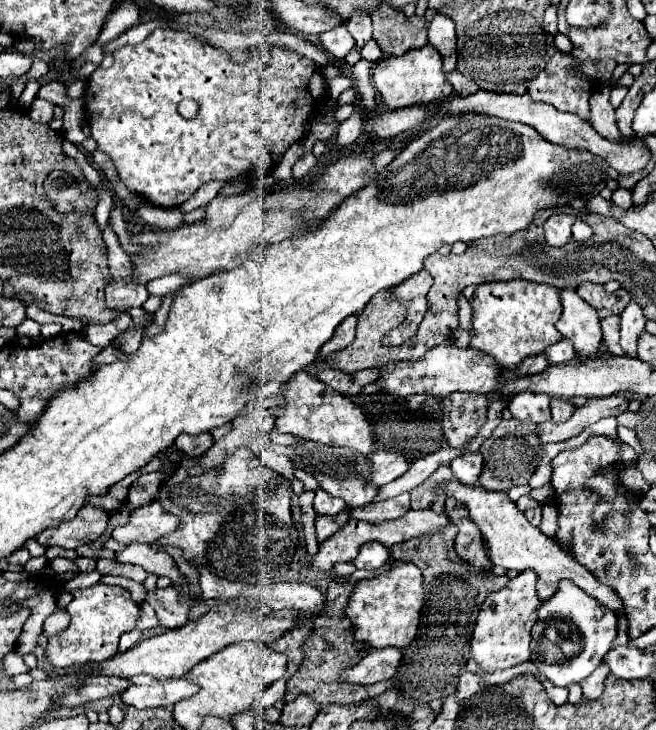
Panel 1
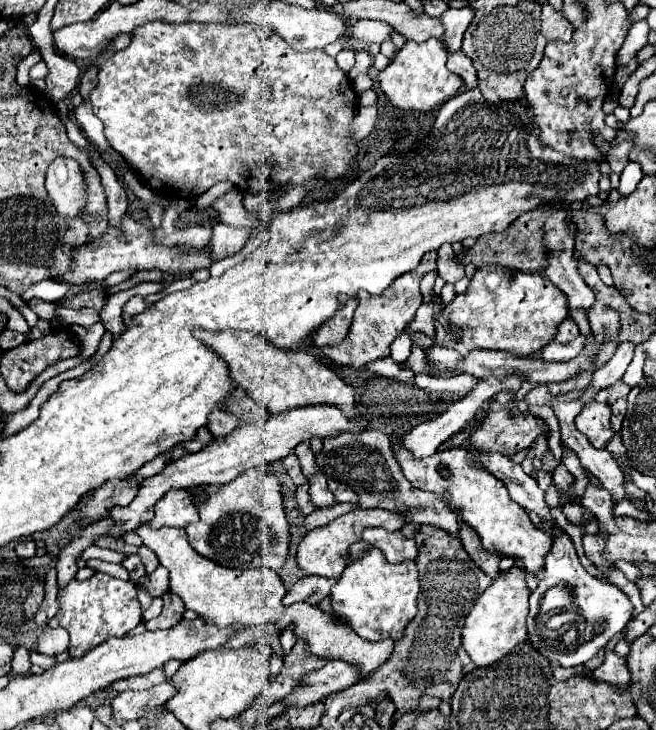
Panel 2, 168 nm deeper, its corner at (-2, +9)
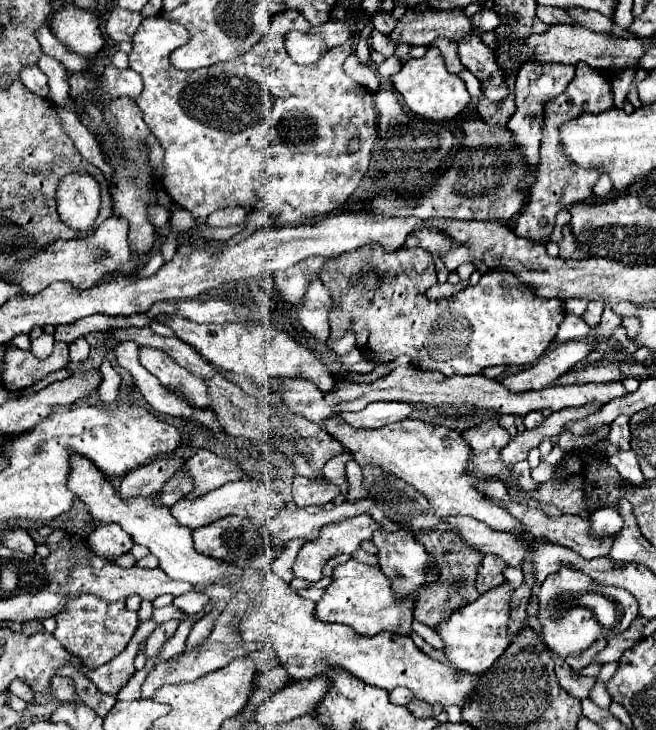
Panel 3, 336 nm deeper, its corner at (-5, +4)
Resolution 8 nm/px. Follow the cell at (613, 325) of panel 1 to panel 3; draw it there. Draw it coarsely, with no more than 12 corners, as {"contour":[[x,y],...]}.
{"contour":[[588,304],[582,314],[588,326],[600,322],[604,304]]}

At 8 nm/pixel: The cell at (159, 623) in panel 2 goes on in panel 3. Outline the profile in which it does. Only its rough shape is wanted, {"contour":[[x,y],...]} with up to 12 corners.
{"contour":[[168,620],[148,636],[146,660],[160,654],[180,620]]}

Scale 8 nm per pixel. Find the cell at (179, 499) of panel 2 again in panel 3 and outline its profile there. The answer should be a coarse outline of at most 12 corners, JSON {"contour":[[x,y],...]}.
{"contour":[[236,480],[172,506],[196,530],[226,516],[274,518],[286,498],[256,480]]}

